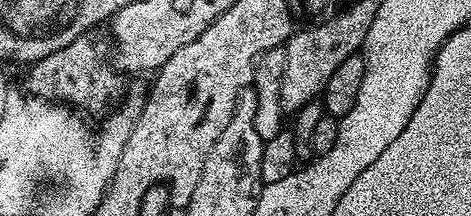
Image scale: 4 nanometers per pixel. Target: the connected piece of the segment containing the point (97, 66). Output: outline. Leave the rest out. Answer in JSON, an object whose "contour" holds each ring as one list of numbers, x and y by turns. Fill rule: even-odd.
{"contour":[[89,32,78,36,78,40,66,44,66,48,58,48,58,52,50,52,50,56,31,63,27,93,34,98,47,98,67,104,80,112,104,110,116,97,119,99,125,79,110,61,109,39,99,38,98,35,99,33]]}

